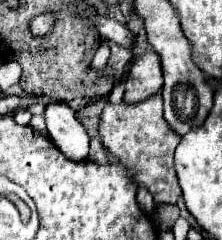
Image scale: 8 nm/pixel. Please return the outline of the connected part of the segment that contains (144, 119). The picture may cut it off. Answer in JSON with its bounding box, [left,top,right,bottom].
[100,94,182,204]

